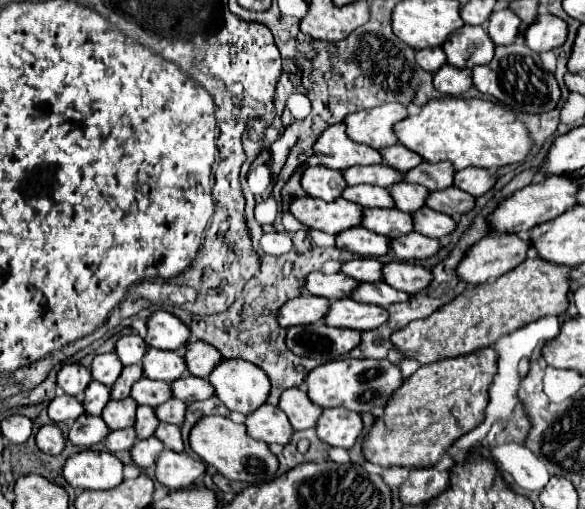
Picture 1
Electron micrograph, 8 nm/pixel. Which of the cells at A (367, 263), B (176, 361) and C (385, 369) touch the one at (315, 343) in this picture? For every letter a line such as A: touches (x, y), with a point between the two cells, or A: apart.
A: apart
B: apart
C: touches (335, 359)

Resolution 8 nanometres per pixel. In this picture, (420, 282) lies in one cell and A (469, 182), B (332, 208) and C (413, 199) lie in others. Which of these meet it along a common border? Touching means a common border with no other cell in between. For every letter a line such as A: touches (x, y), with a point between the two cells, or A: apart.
A: apart
B: apart
C: apart

